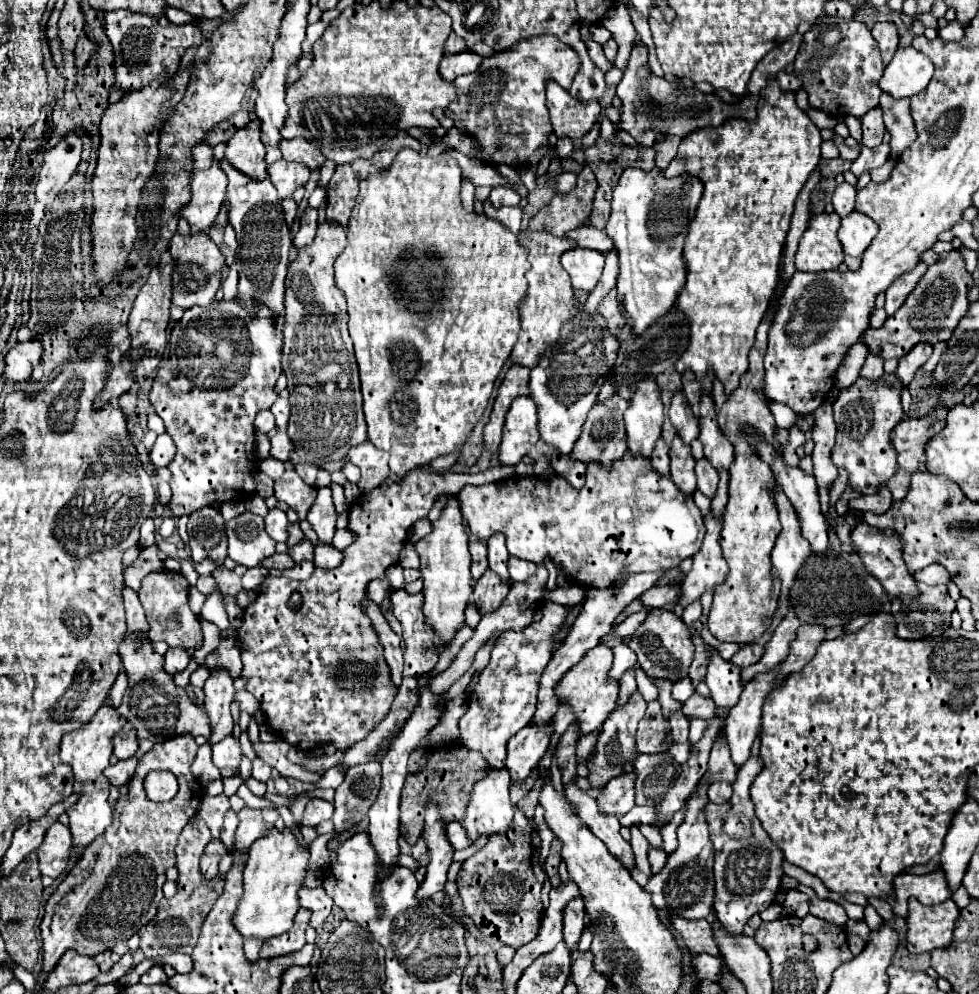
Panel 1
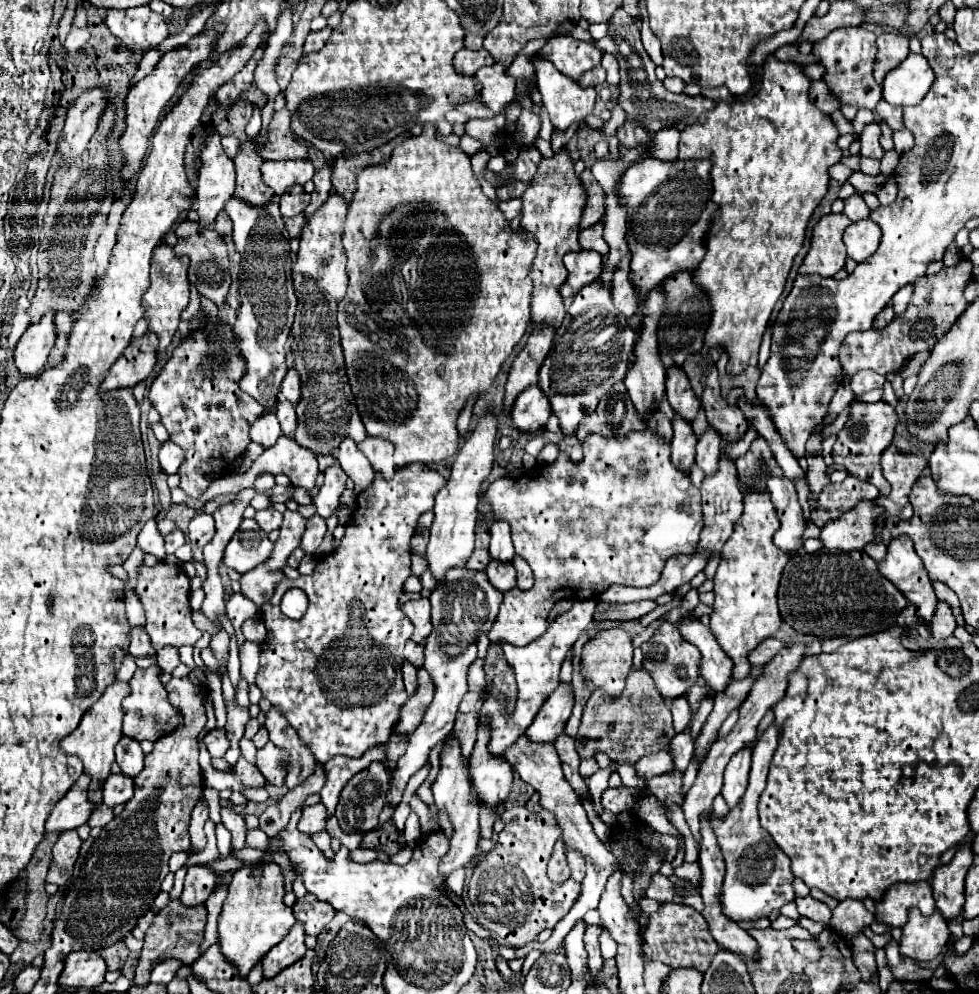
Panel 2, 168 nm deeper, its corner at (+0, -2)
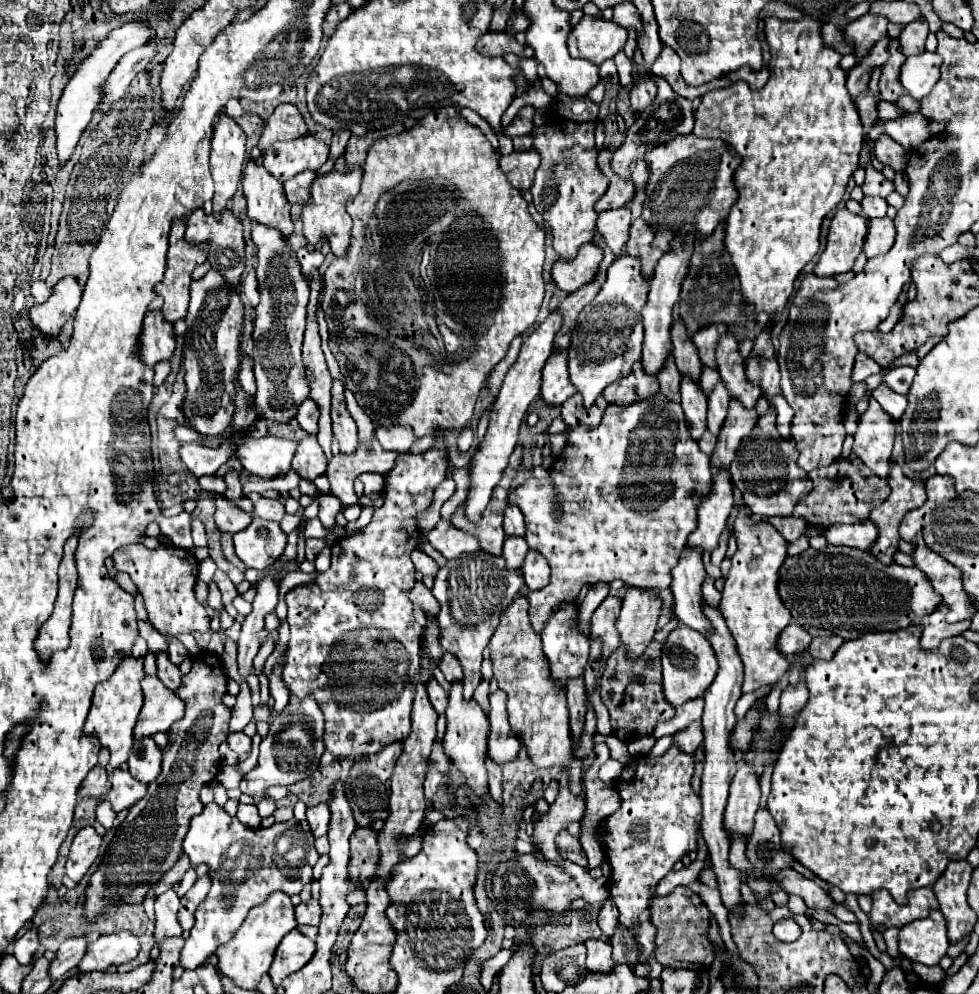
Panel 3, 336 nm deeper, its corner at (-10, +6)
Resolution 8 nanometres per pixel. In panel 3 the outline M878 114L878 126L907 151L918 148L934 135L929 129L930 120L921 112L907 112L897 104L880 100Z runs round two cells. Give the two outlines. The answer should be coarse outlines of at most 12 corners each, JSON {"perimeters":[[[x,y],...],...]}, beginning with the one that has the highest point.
{"perimeters":[[[880,100],[881,121],[894,121],[908,112],[897,104]],[[908,112],[879,120],[886,135],[911,152],[934,135],[928,117]]]}

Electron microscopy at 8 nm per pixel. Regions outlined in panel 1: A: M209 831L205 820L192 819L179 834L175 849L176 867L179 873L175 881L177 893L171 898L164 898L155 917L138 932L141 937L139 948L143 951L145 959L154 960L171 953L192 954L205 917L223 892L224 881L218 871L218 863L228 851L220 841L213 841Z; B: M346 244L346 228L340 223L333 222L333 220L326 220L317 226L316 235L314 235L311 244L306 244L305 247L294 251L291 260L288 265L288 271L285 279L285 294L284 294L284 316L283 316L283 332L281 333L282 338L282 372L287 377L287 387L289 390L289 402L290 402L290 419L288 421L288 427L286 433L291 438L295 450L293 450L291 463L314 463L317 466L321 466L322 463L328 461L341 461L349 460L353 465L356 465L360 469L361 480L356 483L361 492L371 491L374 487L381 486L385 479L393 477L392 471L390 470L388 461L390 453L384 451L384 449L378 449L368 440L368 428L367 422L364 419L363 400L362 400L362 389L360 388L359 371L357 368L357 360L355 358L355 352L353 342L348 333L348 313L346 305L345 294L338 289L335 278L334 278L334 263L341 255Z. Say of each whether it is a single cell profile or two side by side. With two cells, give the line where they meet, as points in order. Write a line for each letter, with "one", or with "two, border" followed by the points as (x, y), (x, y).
A: two, border (212, 841), (200, 854), (199, 870), (201, 877), (207, 881), (217, 875), (219, 876)
B: two, border (367, 440), (351, 446), (347, 451), (348, 459)

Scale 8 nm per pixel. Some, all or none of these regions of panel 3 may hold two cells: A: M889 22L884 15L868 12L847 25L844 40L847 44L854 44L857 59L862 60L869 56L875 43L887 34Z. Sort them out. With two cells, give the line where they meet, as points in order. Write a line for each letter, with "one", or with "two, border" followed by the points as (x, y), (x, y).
A: one

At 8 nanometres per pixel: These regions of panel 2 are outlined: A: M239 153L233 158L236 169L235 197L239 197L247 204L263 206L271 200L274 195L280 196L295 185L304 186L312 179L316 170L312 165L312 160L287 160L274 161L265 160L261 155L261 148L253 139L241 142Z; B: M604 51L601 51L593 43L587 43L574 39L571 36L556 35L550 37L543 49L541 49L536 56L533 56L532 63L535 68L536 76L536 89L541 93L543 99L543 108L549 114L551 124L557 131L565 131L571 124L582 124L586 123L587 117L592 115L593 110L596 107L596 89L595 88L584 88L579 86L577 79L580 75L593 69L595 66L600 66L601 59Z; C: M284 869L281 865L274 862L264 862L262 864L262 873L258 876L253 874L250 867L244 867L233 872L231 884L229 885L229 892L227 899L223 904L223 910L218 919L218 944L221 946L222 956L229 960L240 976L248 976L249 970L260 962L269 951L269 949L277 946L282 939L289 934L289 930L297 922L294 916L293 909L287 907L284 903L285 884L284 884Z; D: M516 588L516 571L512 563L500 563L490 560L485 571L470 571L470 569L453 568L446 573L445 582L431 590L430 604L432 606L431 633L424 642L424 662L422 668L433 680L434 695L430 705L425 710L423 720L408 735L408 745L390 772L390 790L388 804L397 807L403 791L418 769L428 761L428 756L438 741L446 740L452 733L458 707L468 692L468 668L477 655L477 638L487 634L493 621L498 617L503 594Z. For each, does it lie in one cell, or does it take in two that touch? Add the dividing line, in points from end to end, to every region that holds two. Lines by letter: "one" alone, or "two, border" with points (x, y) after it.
A: two, border (266, 160), (260, 167), (260, 173), (262, 180), (274, 194)
B: two, border (536, 56), (546, 58), (563, 74), (576, 81)
C: one
D: two, border (484, 571), (489, 582), (502, 594)

